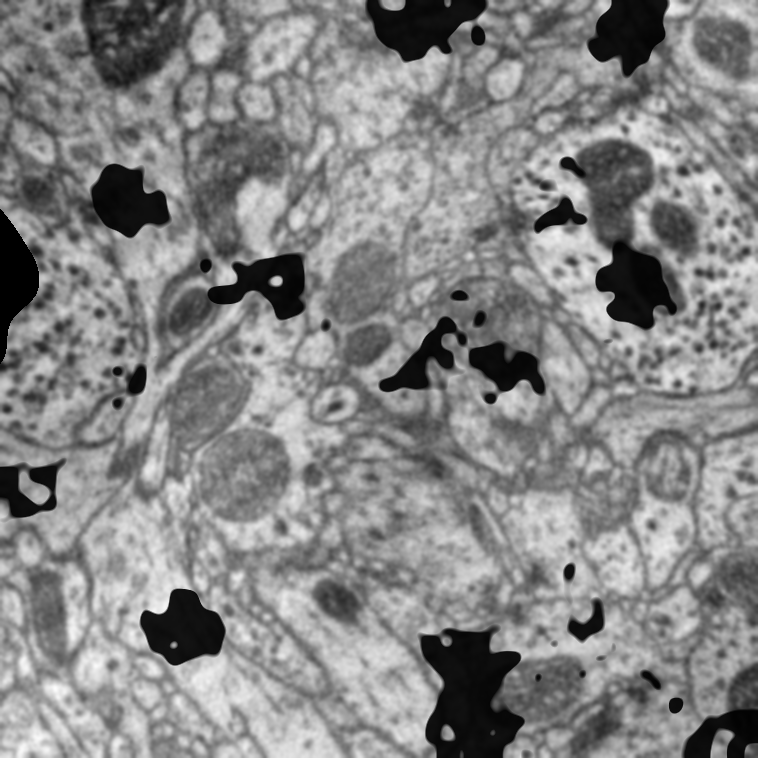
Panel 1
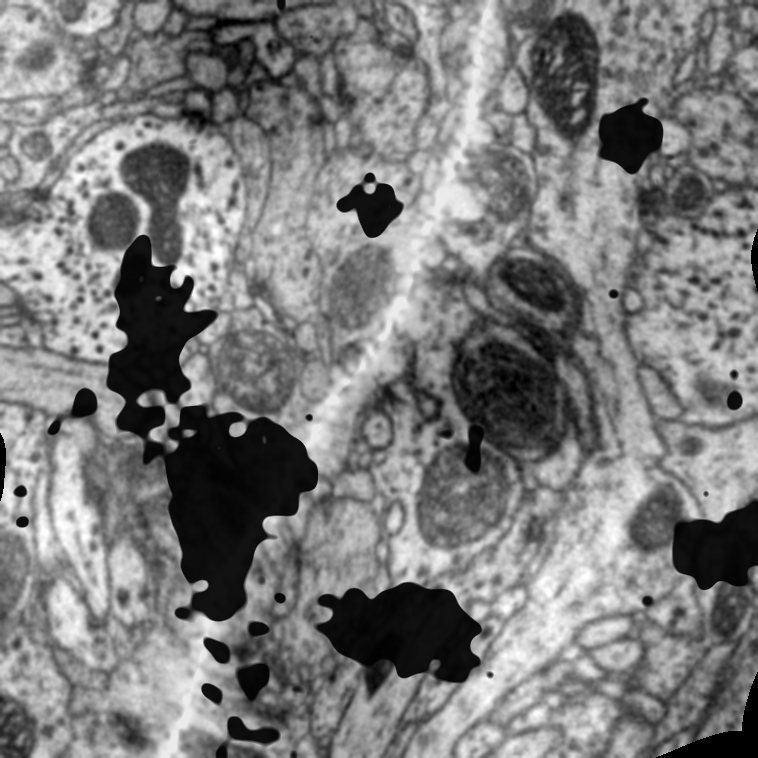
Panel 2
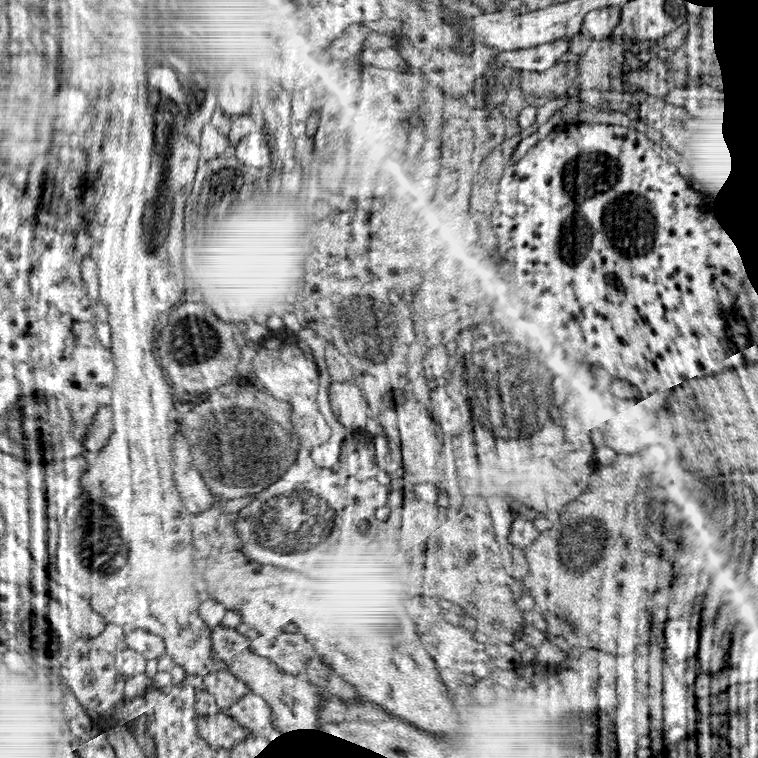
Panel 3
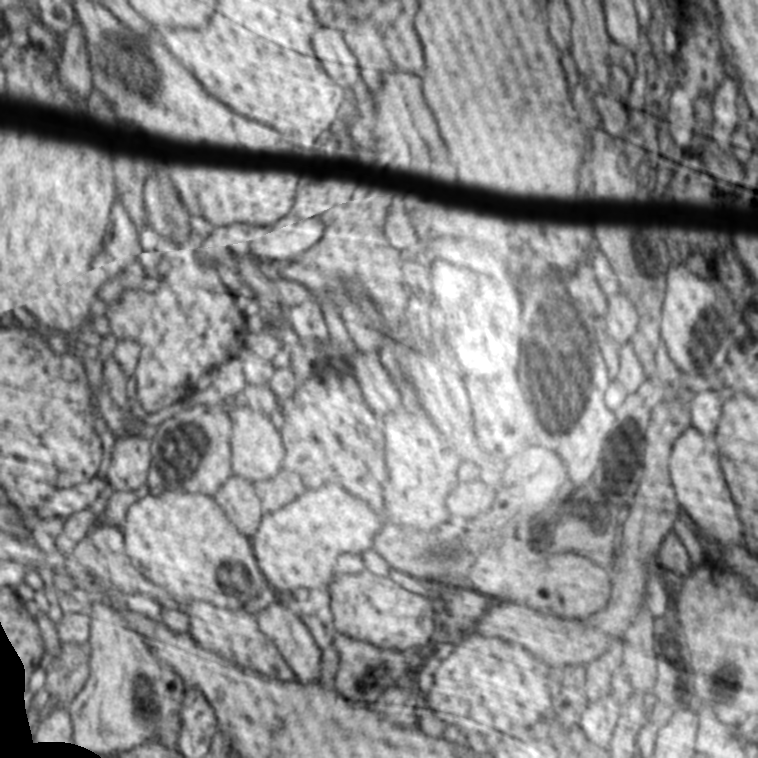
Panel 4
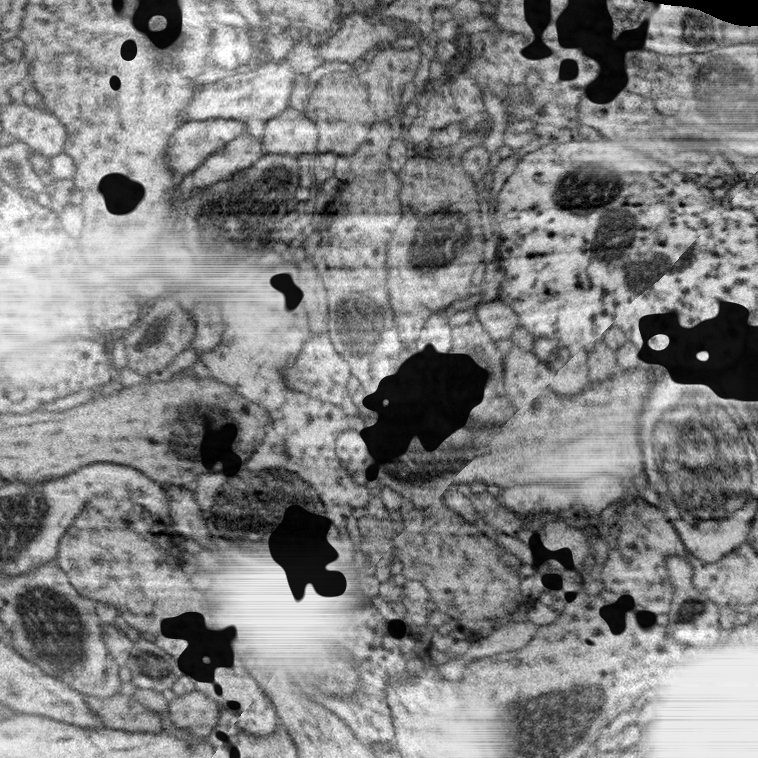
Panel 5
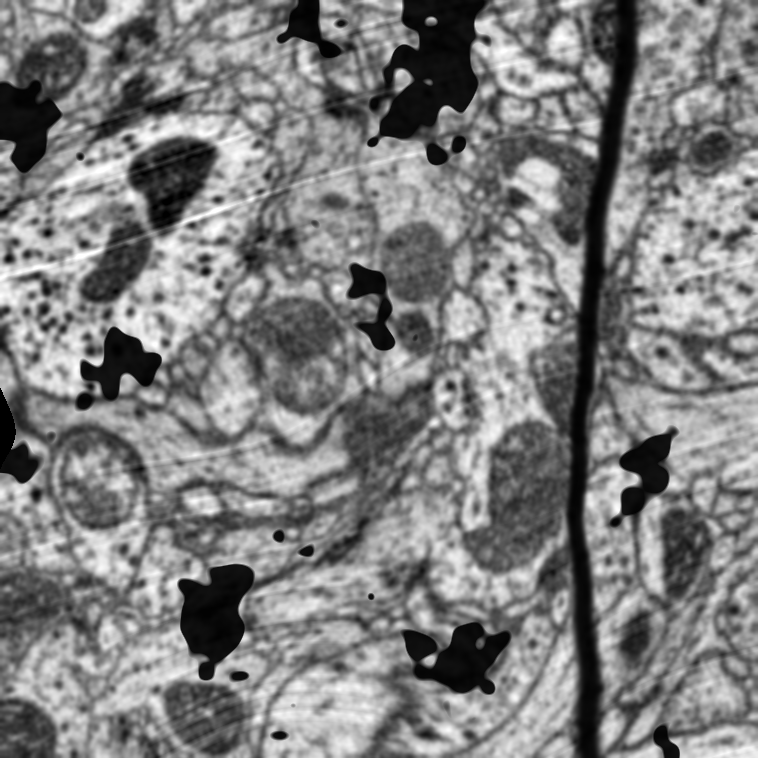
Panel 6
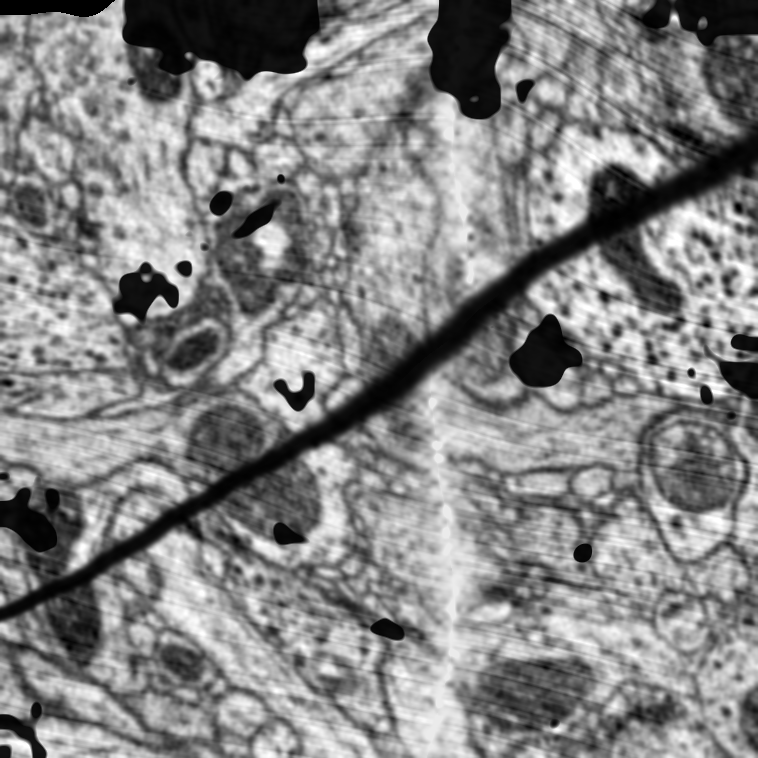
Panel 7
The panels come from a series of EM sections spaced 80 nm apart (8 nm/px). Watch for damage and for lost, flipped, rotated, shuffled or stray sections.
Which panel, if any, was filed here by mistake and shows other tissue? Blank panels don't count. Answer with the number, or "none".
4

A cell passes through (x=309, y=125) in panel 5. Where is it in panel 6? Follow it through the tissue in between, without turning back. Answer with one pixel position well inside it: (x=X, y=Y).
(x=512, y=112)

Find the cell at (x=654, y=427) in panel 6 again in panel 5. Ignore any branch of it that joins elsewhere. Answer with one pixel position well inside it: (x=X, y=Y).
(x=169, y=431)

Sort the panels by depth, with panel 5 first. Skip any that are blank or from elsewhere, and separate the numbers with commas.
5, 7, 6, 1, 2, 3

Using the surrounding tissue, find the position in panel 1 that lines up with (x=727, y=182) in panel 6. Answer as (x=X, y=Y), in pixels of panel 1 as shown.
(x=34, y=230)

